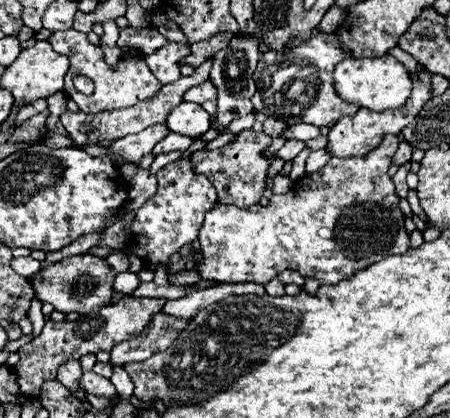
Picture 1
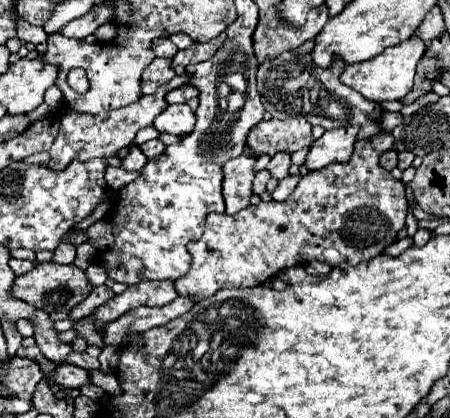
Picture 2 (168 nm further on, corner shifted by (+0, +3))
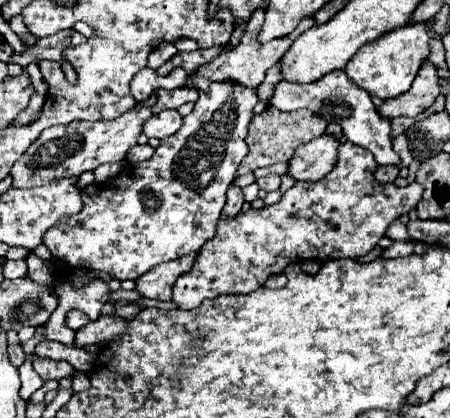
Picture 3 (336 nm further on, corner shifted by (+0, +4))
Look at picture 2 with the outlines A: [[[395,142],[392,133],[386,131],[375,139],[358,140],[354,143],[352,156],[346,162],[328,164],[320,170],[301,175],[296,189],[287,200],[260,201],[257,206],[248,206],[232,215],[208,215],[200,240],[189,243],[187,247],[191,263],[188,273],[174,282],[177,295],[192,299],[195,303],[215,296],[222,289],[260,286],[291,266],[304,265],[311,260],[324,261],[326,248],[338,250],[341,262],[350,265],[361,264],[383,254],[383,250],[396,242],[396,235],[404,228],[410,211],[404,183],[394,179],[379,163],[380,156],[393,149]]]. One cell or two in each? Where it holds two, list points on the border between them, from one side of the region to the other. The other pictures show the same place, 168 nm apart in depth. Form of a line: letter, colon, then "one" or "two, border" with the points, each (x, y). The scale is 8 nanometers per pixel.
A: one

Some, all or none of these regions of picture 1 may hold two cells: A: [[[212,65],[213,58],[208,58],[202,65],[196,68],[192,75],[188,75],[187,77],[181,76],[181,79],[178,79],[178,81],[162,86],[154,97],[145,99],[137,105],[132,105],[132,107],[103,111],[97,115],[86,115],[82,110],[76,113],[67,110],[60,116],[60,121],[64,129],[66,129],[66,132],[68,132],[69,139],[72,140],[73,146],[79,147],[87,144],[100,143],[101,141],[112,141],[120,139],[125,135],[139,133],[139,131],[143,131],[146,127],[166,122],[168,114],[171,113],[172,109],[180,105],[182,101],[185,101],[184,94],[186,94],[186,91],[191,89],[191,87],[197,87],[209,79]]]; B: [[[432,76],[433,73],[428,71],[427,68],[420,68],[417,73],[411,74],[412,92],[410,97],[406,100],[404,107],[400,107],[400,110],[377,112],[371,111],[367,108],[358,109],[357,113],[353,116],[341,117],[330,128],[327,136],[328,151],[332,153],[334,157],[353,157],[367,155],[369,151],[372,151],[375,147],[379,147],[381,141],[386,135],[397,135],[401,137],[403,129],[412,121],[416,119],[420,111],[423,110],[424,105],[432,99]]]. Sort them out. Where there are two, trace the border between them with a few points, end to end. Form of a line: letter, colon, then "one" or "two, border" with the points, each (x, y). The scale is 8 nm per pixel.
A: one
B: one

